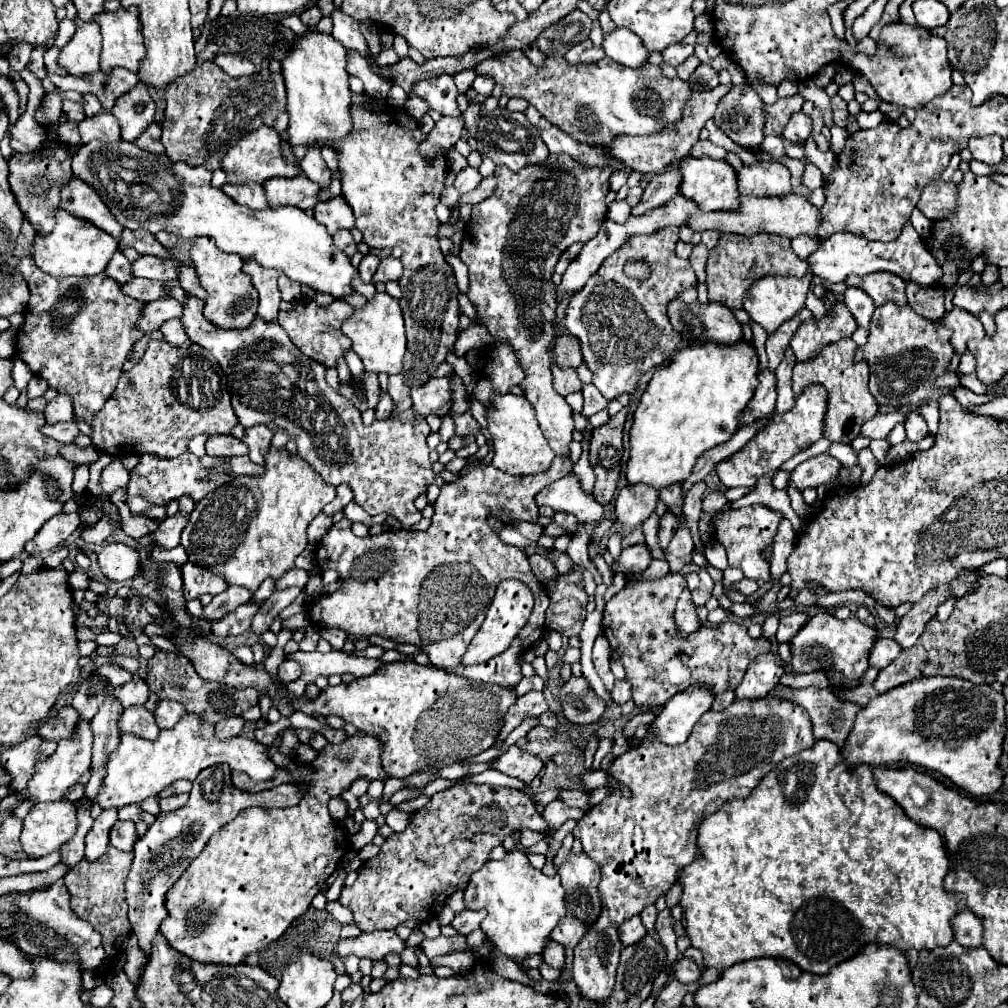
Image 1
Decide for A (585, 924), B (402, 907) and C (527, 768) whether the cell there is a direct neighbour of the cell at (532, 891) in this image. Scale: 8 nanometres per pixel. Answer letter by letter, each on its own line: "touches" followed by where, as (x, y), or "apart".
A: touches (565, 905)
B: touches (475, 872)
C: apart

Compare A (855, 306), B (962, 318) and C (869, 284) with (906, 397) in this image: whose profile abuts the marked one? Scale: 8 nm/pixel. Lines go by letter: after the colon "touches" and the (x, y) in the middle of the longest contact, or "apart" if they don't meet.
A: touches (871, 318)
B: touches (950, 336)
C: touches (893, 303)

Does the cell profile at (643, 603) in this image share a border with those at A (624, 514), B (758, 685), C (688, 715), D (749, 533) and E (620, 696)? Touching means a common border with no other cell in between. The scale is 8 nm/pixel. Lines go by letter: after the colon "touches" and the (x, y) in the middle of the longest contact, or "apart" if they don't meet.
A: apart
B: touches (749, 665)
C: touches (683, 691)
D: apart
E: touches (630, 687)

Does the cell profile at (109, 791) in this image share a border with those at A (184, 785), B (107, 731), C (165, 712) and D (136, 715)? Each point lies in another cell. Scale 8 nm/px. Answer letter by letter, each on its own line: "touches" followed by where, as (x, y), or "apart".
A: touches (173, 783)
B: touches (105, 771)
C: touches (175, 724)
D: touches (143, 737)

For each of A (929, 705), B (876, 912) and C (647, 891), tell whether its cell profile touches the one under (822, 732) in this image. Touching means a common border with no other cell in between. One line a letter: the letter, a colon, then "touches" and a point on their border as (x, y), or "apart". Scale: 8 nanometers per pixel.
A: touches (852, 727)
B: touches (829, 741)
C: touches (805, 711)

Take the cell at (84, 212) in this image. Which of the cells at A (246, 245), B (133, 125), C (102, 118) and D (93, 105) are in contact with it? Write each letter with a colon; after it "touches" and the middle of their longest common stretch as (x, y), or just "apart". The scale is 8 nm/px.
A: touches (100, 198)
B: apart
C: apart
D: apart

